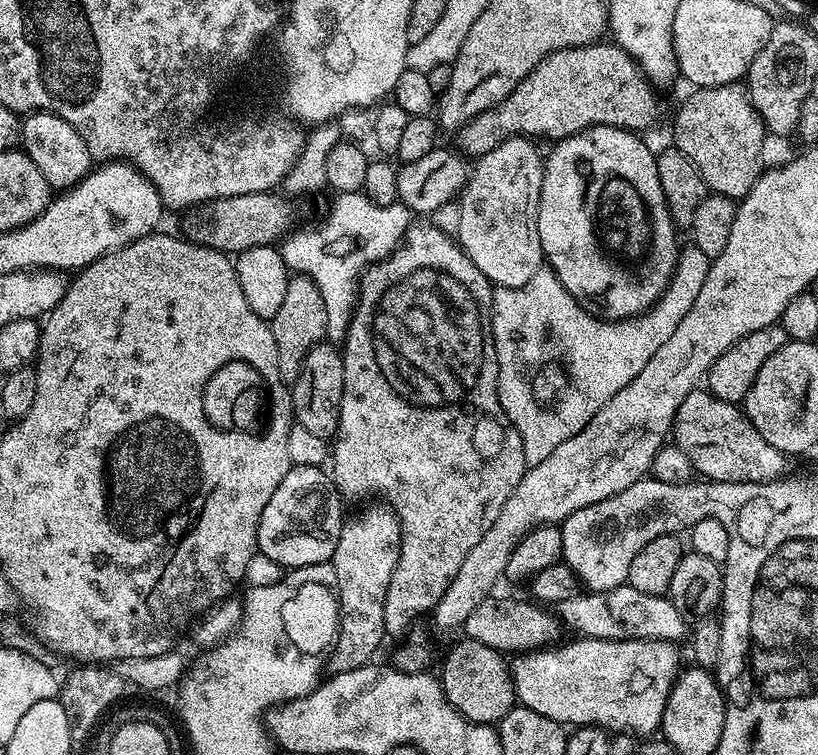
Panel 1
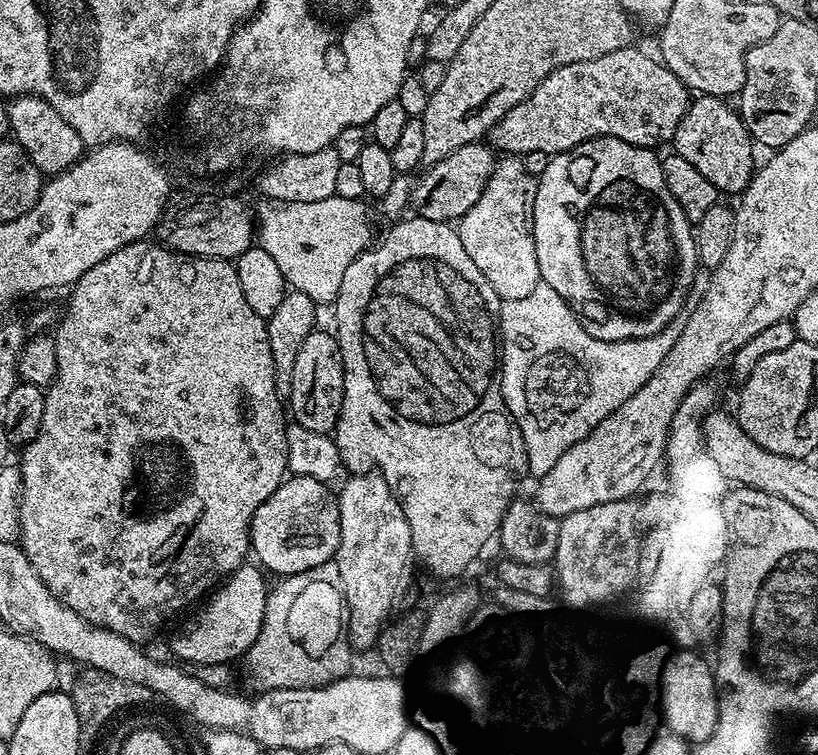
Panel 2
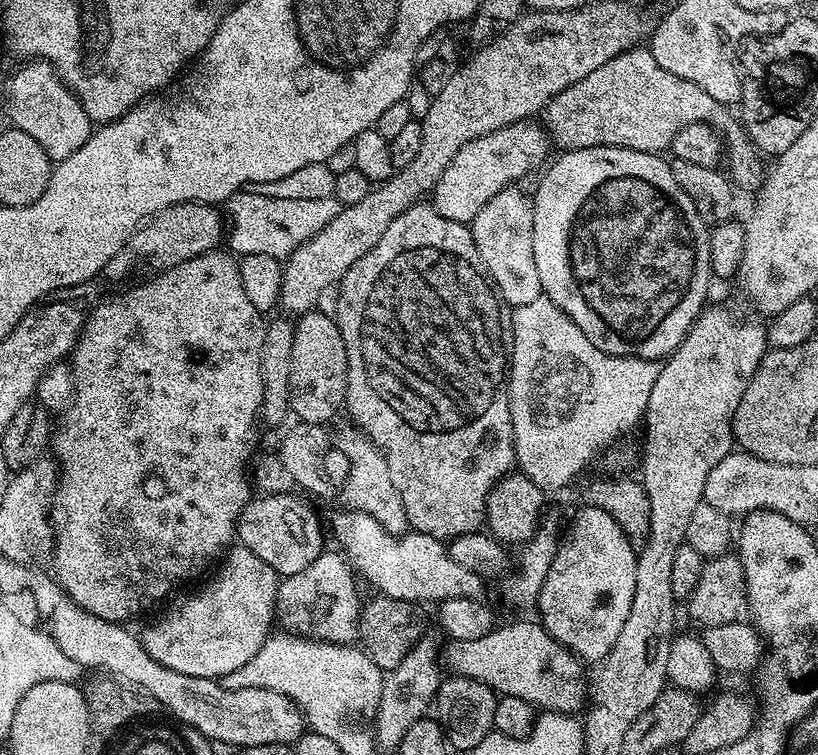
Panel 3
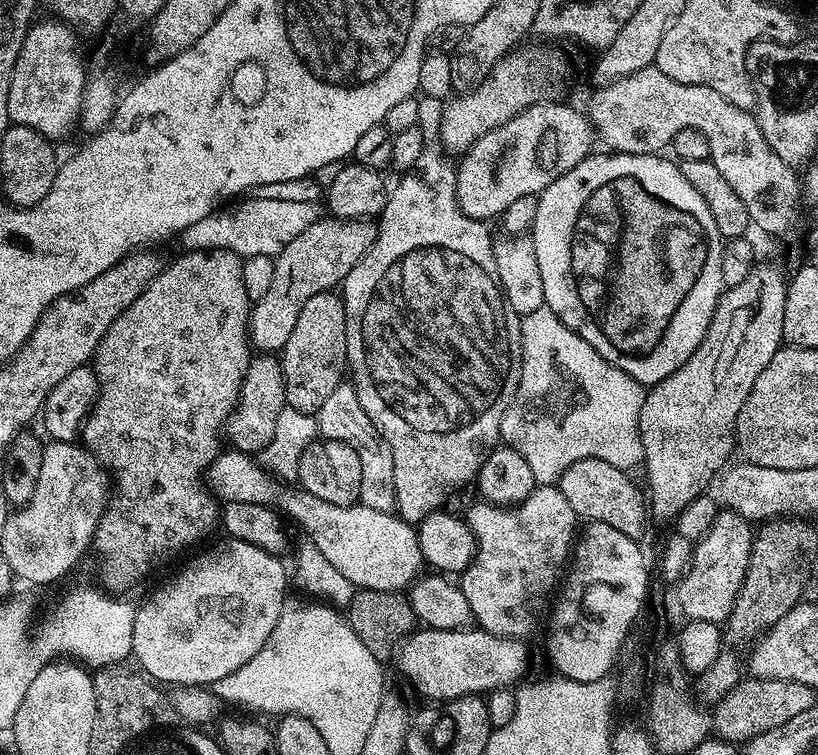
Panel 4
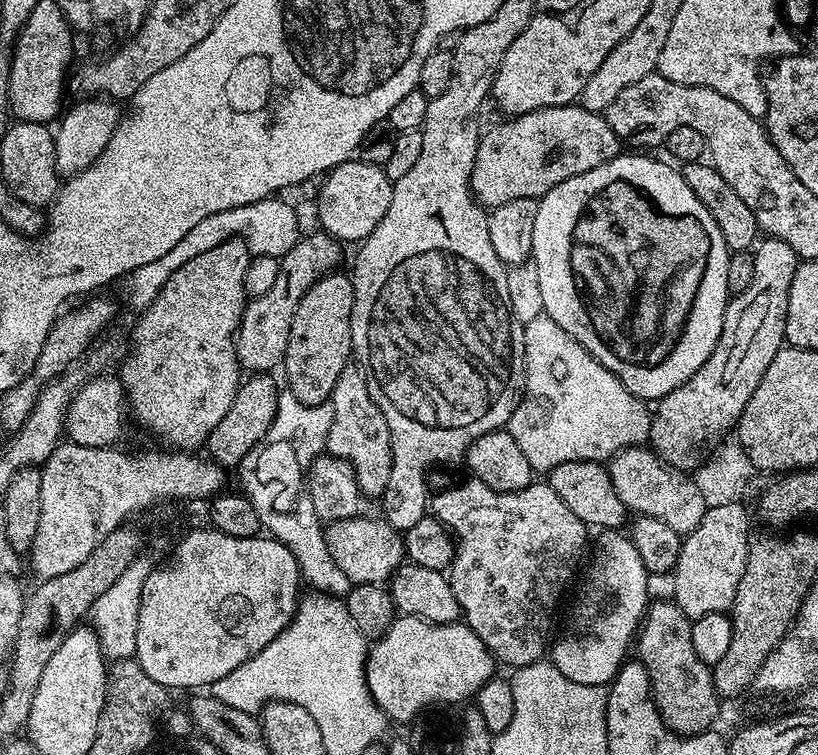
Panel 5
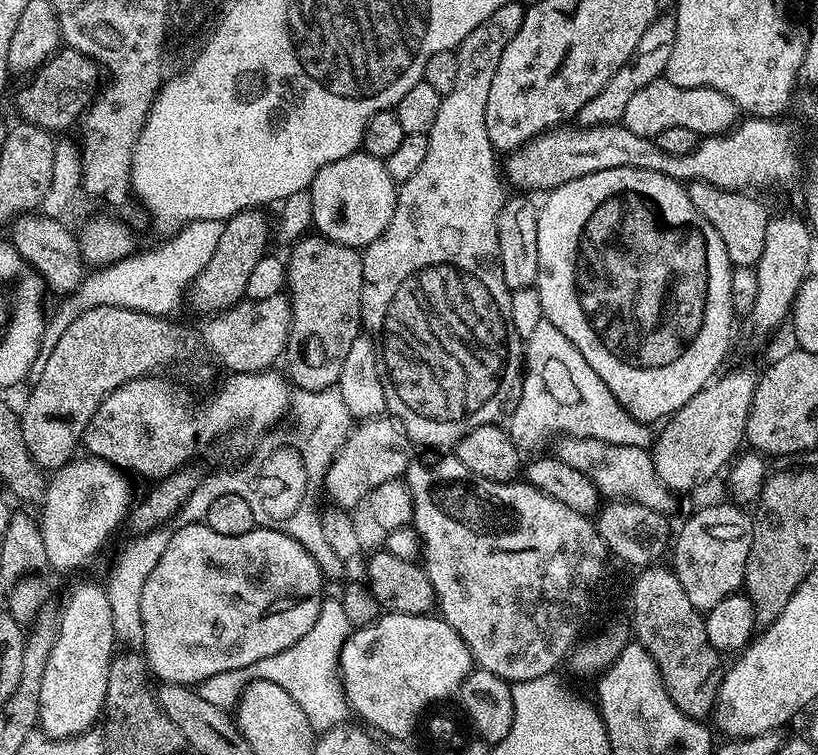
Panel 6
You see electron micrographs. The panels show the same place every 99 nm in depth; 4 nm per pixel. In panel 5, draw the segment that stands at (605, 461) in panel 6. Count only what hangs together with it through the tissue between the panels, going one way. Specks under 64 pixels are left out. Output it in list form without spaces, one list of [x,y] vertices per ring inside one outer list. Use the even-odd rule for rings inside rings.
[[[648,446],[626,448],[623,452],[616,453],[607,465],[614,490],[618,490],[618,498],[622,498],[629,513],[636,512],[640,516],[661,519],[676,532],[690,533],[708,513],[706,499],[699,493],[696,481],[692,478],[672,480],[660,492],[660,468],[662,469],[660,457]]]

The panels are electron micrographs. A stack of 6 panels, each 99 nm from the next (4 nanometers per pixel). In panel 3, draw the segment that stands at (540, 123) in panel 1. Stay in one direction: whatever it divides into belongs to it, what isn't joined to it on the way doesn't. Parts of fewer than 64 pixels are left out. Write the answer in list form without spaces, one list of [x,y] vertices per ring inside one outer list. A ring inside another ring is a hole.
[[[637,46],[618,54],[606,66],[586,74],[582,82],[566,86],[544,107],[542,123],[549,137],[561,144],[561,149],[574,148],[629,148],[639,152],[660,154],[671,145],[672,139],[691,124],[710,124],[722,137],[726,153],[726,172],[737,189],[759,189],[762,168],[752,141],[748,139],[743,123],[732,116],[702,86],[670,74],[658,66],[651,47]]]

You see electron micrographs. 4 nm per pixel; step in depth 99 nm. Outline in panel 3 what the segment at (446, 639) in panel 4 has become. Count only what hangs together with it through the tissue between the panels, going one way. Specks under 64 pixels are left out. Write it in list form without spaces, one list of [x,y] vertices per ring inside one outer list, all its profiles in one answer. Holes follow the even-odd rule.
[[[520,620],[501,628],[499,625],[498,630],[474,642],[453,640],[452,649],[446,652],[447,663],[448,660],[452,663],[453,673],[483,680],[486,686],[498,690],[500,696],[522,698],[537,710],[579,713],[579,708],[583,709],[586,704],[585,665],[570,649],[558,643],[540,622],[533,620]]]

